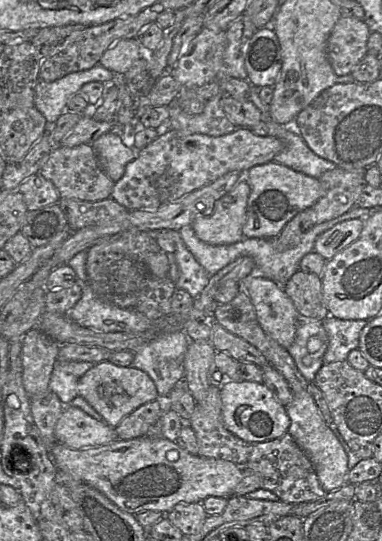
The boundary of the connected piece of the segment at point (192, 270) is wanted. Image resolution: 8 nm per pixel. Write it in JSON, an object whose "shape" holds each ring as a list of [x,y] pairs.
{"shape":[[[173,242],[173,244],[178,266],[176,288],[187,291],[195,299],[207,285],[210,275],[195,260],[183,242]]]}

